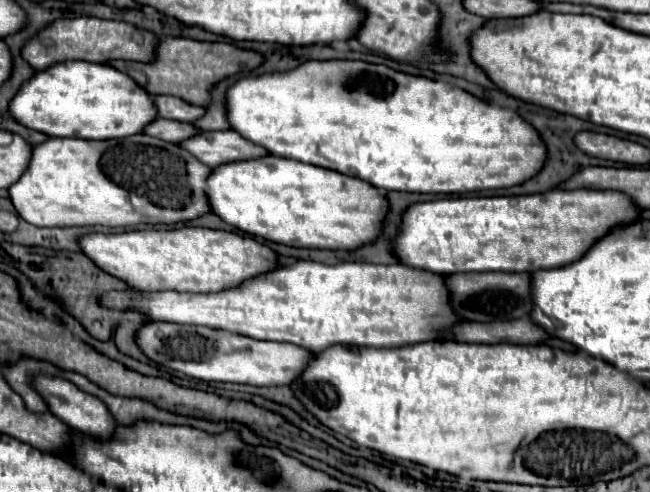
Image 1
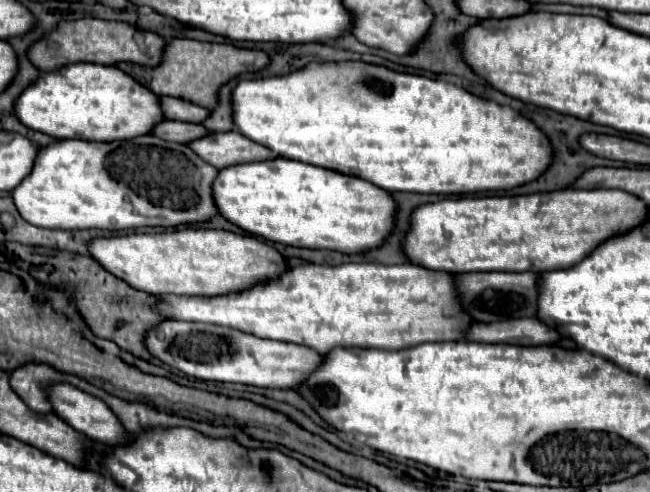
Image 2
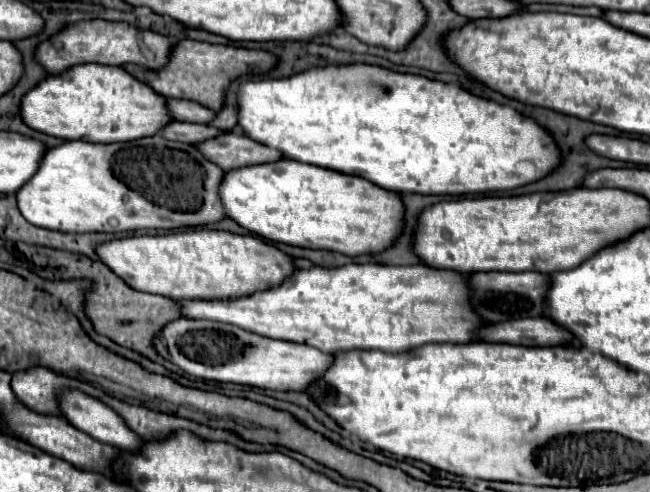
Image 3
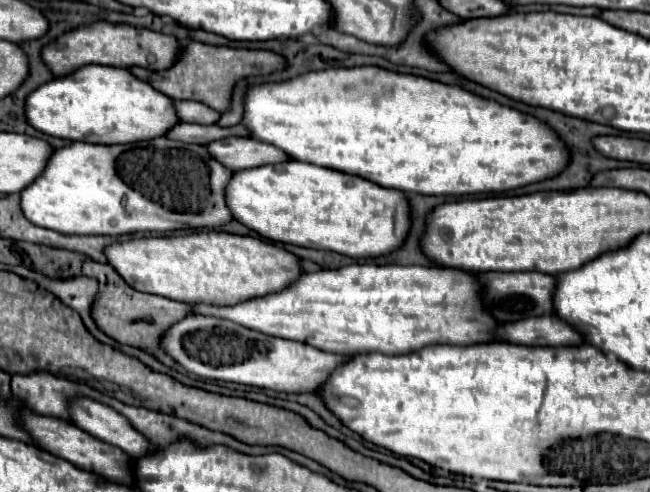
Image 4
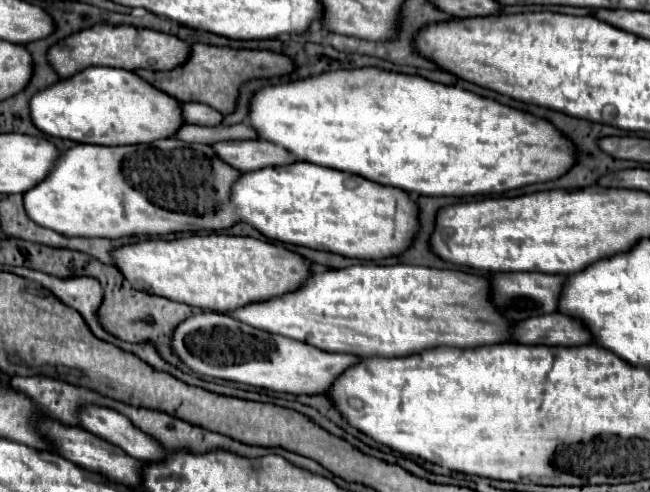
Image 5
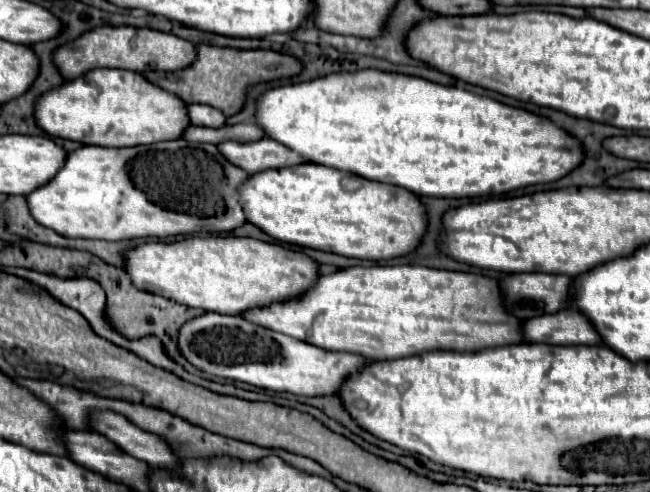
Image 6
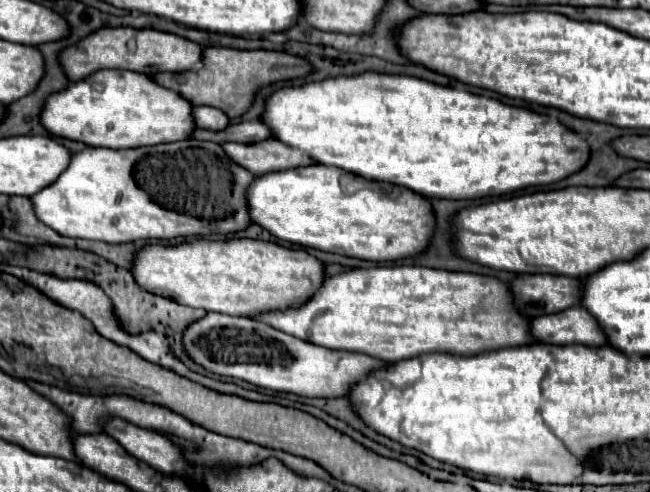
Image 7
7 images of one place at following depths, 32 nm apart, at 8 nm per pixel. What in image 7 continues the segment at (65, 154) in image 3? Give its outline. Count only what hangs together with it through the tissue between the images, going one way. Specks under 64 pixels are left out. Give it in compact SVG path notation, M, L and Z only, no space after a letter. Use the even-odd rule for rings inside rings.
M184 140L132 150L88 148L72 156L70 166L48 188L32 196L36 216L62 236L124 244L136 240L170 240L188 236L216 236L246 230L252 224L246 192L254 174L236 164L218 142Z

